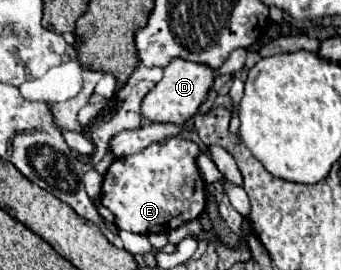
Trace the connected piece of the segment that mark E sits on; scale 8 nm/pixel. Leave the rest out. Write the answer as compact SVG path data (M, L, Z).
M170 137L162 143L116 159L104 175L102 205L116 215L118 229L148 235L168 233L204 211L204 181L200 179L196 157L200 149L194 141Z

